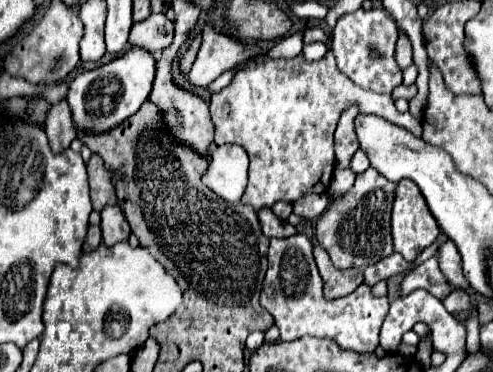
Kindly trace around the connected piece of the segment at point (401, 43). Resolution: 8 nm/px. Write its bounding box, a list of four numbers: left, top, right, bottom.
[397,34,413,70]

